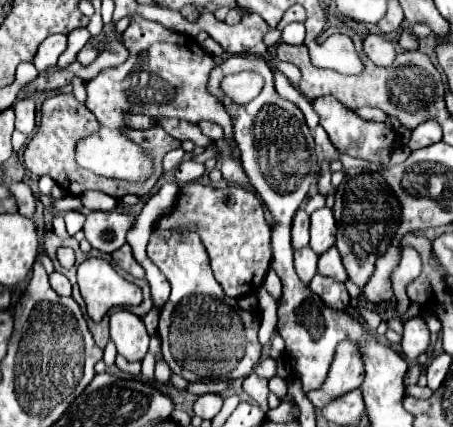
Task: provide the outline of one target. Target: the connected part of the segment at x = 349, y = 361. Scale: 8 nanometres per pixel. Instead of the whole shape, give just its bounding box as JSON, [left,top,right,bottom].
[307,339,363,409]

